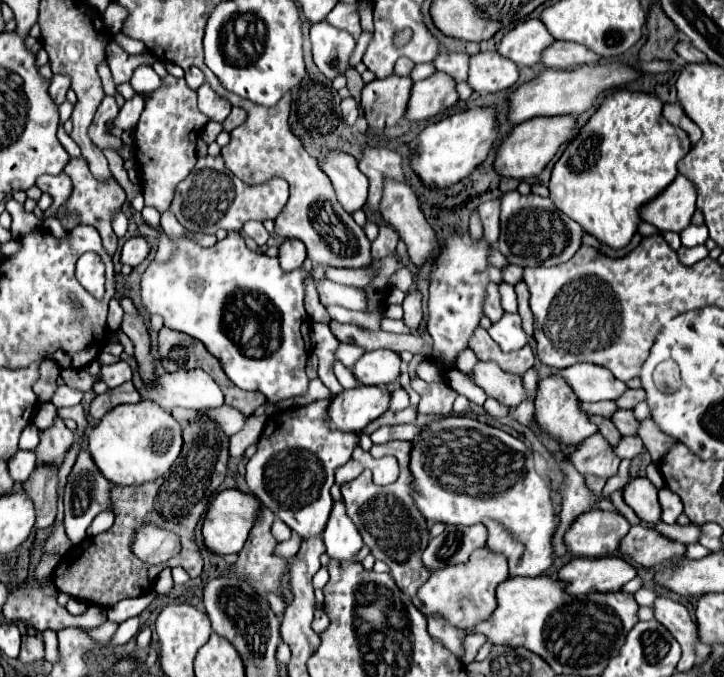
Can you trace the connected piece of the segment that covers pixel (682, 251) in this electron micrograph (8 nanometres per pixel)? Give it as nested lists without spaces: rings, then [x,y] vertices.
[[[700,245],[700,247],[694,247],[694,249],[680,247],[676,253],[678,253],[678,259],[680,259],[680,263],[682,263],[682,265],[686,265],[686,267],[690,267],[690,265],[698,263],[700,259],[708,257],[708,249],[706,249],[704,245]]]

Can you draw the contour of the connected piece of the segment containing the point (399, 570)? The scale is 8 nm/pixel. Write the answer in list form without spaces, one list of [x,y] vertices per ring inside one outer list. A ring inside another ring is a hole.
[[[388,441],[384,445],[374,445],[370,449],[370,455],[376,459],[384,455],[392,455],[398,459],[400,477],[392,485],[386,485],[386,487],[376,485],[372,481],[370,469],[366,469],[362,471],[362,475],[352,479],[350,483],[344,483],[340,491],[346,505],[346,513],[358,527],[358,533],[362,535],[364,545],[370,547],[376,559],[384,561],[390,567],[390,575],[396,579],[400,591],[412,597],[416,595],[418,587],[430,577],[432,571],[428,571],[420,561],[420,555],[426,549],[430,537],[428,537],[428,527],[426,527],[428,523],[426,519],[422,519],[422,515],[418,513],[410,497],[410,471],[408,471],[410,447],[412,447],[410,441]]]

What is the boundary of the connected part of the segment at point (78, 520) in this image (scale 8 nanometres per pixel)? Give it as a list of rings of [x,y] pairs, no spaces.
[[[80,451],[78,461],[72,469],[72,473],[68,475],[68,485],[64,489],[64,509],[66,509],[66,517],[64,517],[64,527],[66,527],[66,535],[68,539],[78,545],[84,535],[86,529],[90,527],[92,519],[100,513],[100,511],[108,511],[110,503],[108,503],[108,493],[110,493],[110,481],[106,481],[102,477],[102,473],[96,469],[92,457],[88,451]]]

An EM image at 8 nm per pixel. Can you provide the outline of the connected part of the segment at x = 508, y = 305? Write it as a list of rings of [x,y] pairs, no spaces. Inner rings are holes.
[[[500,283],[498,285],[498,291],[500,291],[500,297],[502,297],[502,309],[508,311],[508,313],[514,313],[518,309],[514,287],[508,285],[508,283]]]

